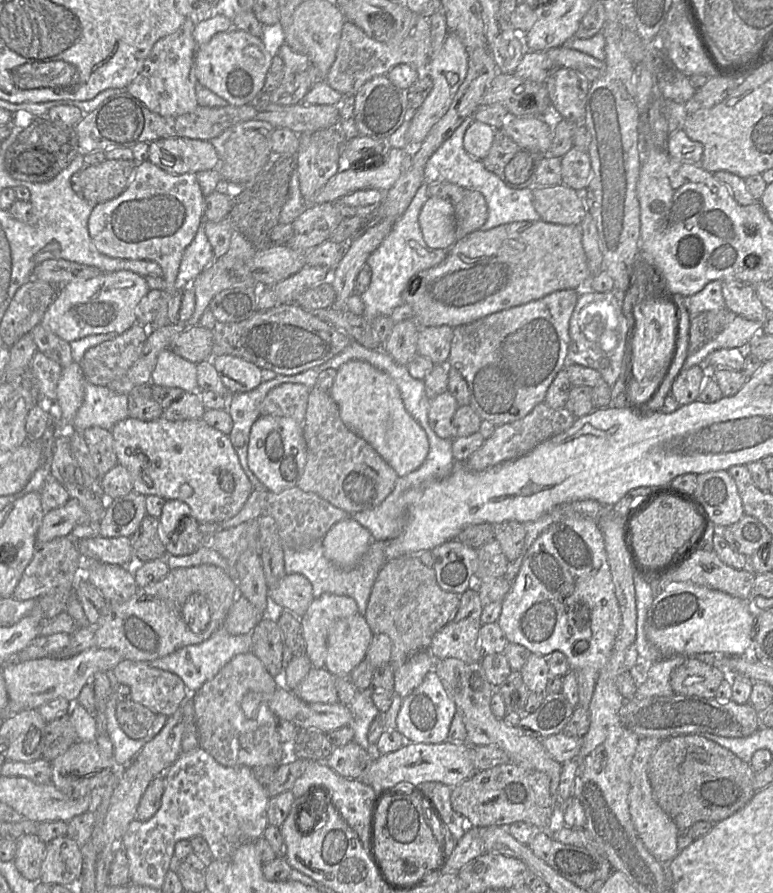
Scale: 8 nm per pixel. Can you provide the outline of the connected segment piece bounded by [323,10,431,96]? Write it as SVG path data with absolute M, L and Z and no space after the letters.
M406 10L402 28L387 42L369 37L350 21L345 21L333 65L323 78L328 85L344 96L354 96L370 79L386 75L398 64L409 64L420 73L426 73L431 59L431 26L429 17Z

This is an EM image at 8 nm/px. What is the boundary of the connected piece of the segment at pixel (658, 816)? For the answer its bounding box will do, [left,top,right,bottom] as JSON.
[629,737,679,864]

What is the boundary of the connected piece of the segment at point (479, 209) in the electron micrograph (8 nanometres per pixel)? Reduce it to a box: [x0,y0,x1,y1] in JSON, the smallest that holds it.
[454,189,488,241]

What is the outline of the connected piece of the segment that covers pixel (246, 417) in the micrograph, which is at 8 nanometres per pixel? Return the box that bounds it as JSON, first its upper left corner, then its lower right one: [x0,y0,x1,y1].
[226,368,321,490]

